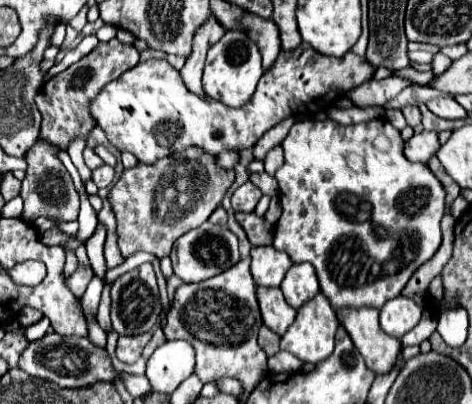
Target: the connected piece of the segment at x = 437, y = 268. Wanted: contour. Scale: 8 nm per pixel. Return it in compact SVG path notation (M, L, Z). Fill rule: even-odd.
M447 208L445 216L443 216L443 222L441 222L443 242L441 242L437 254L435 254L429 262L425 262L425 264L411 276L411 280L409 280L407 286L403 288L403 294L405 294L405 296L413 296L413 294L417 294L417 292L425 292L427 286L429 286L429 282L431 282L431 280L443 270L443 266L449 262L451 252L453 252L455 224L456 220L451 216L451 212L449 212L449 208Z

